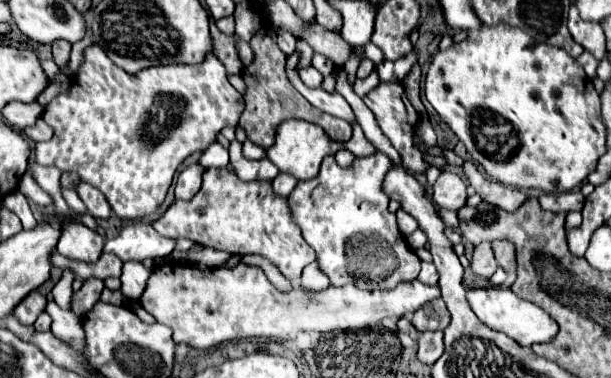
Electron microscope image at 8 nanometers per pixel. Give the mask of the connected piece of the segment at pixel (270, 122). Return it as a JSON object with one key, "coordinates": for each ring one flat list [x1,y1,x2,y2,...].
{"coordinates":[[263,27,257,31,257,35,251,39,251,49,253,49,253,63,247,65,241,73,243,81,247,85,247,93,245,93,245,111,241,113,239,127,245,129,247,137,253,143,257,143,263,149,269,149,275,143,277,127,285,119,303,119,303,121,321,125,335,141,351,139,351,125,347,121,319,111,289,83,289,79,285,75,287,57,277,47,277,35,269,27]]}

